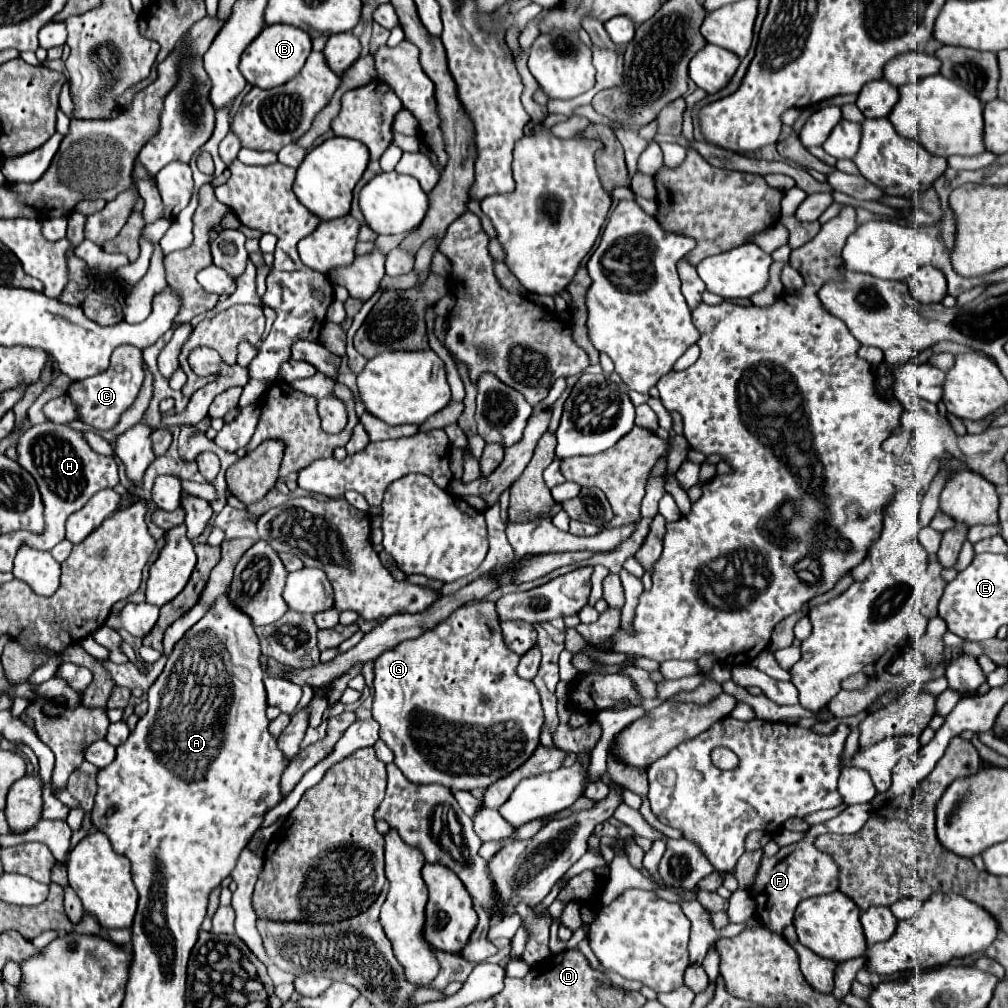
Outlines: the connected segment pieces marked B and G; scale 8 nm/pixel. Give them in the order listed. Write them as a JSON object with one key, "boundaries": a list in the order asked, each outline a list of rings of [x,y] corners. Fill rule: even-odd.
{"boundaries":[[[[275,23],[275,25],[267,25],[251,41],[247,51],[243,51],[243,55],[241,55],[239,67],[249,85],[255,85],[261,89],[271,89],[271,87],[279,87],[285,81],[293,79],[305,65],[305,59],[309,57],[309,53],[311,53],[311,37],[307,31],[293,27],[293,25]]],[[[475,601],[469,605],[463,605],[459,609],[455,609],[445,621],[441,621],[437,625],[437,633],[421,633],[415,639],[407,639],[401,641],[397,647],[391,647],[387,651],[383,651],[377,659],[375,659],[375,679],[373,679],[373,719],[381,725],[381,739],[387,743],[387,747],[395,753],[395,765],[403,771],[403,775],[413,781],[413,783],[439,783],[445,785],[449,789],[487,789],[491,783],[495,783],[497,779],[501,779],[503,775],[509,775],[511,771],[515,771],[519,765],[523,765],[531,753],[535,751],[535,747],[539,745],[539,735],[545,723],[545,715],[543,715],[543,707],[541,707],[541,697],[537,687],[533,685],[533,681],[525,681],[517,675],[517,663],[519,663],[519,655],[509,651],[503,643],[503,635],[501,635],[501,627],[499,627],[499,617],[495,613],[495,603],[491,601]],[[415,741],[429,741],[429,745],[415,745]]]]}

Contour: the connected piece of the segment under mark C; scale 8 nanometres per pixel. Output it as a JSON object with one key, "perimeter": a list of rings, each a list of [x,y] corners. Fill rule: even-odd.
{"perimeter":[[[123,345],[113,351],[111,365],[107,367],[105,373],[71,383],[67,395],[71,397],[71,401],[75,405],[79,421],[91,425],[97,431],[111,431],[119,423],[121,415],[135,403],[135,399],[141,391],[143,379],[145,379],[145,371],[143,371],[141,349],[137,349],[133,345]]]}

